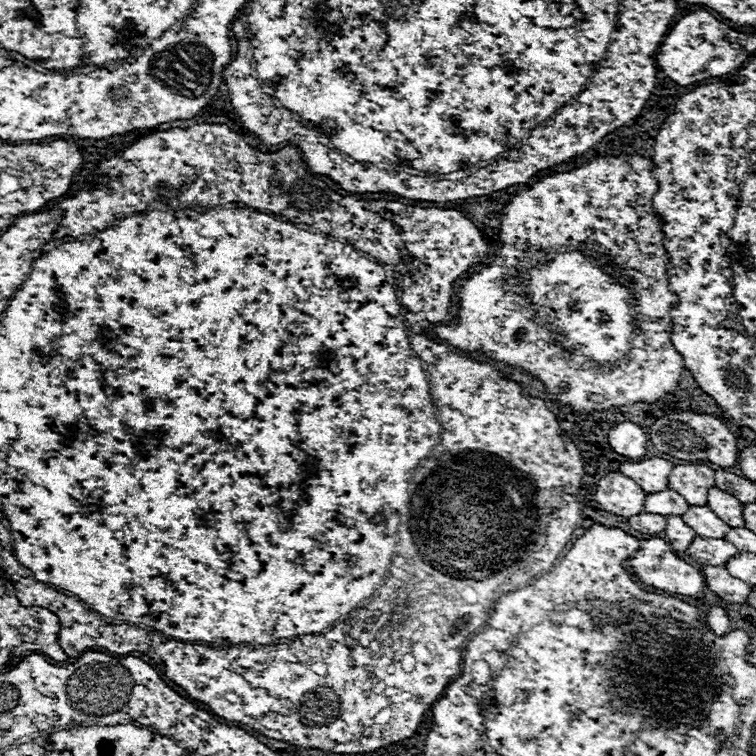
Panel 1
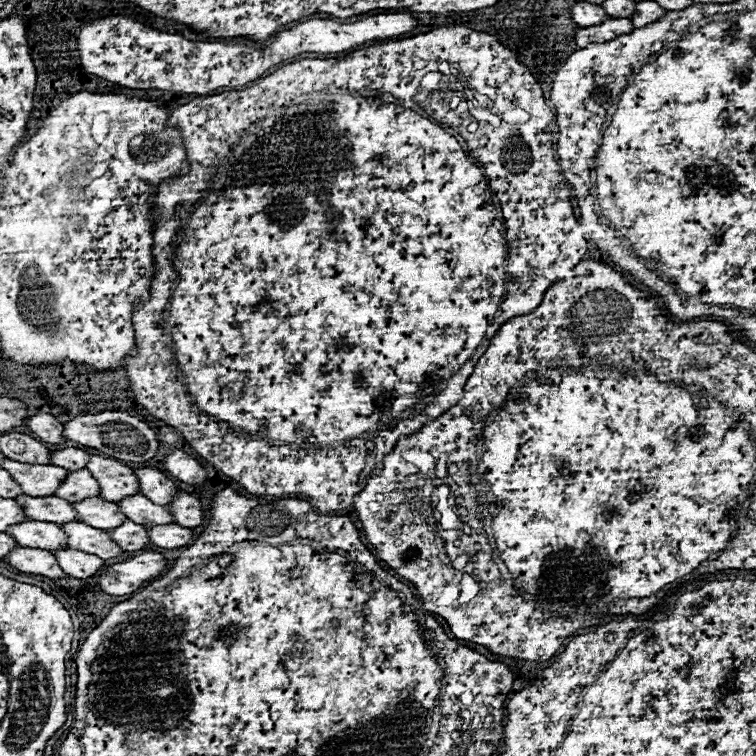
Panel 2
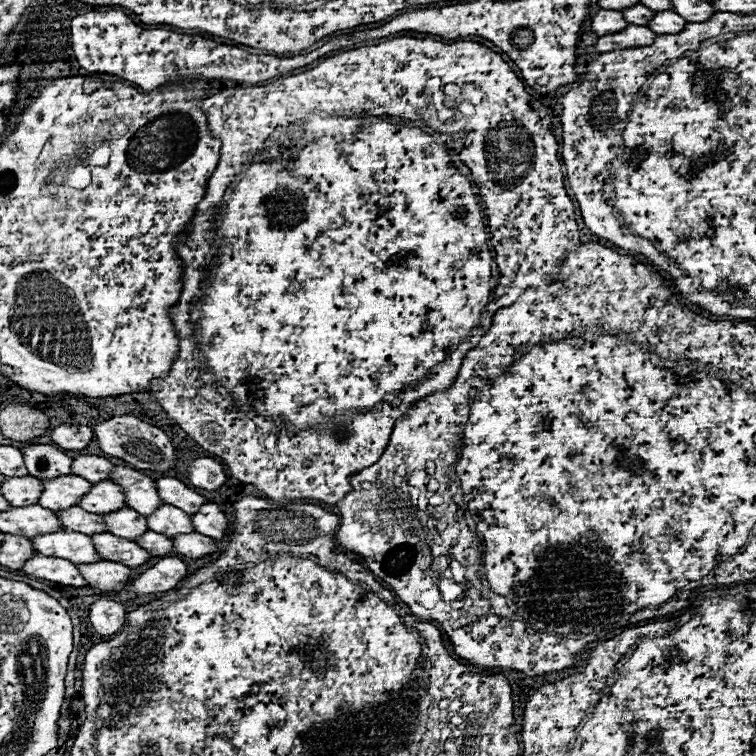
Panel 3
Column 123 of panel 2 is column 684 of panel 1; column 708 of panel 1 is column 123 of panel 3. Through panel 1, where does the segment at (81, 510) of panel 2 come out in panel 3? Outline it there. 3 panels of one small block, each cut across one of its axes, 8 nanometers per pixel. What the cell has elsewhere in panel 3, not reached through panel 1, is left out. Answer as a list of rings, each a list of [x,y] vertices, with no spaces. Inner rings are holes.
[[[122,508],[112,514],[104,514],[104,522],[114,536],[124,536],[126,540],[136,540],[140,532],[146,532],[146,518],[132,508]]]

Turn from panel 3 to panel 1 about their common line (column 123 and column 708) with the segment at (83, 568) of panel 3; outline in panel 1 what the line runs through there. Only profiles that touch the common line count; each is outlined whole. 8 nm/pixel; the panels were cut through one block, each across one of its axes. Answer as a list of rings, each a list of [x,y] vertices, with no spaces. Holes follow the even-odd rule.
[[[702,564],[702,574],[704,574],[706,586],[710,592],[714,592],[716,596],[720,596],[722,600],[732,602],[732,604],[746,604],[750,586],[744,584],[742,580],[730,576],[724,566]]]

